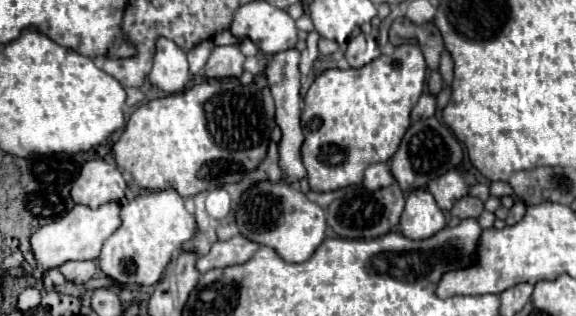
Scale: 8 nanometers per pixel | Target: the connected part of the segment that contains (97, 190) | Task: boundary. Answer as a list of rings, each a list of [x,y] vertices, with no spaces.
[[[102,159],[88,161],[74,181],[70,195],[74,203],[98,209],[104,203],[122,201],[126,197],[126,179],[112,163]]]

